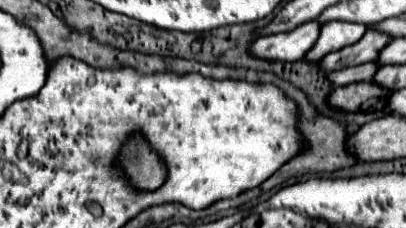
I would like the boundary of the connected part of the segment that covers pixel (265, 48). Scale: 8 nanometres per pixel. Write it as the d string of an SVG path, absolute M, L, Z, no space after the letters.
M306 21L304 25L298 25L292 31L264 35L252 45L252 53L264 59L298 61L308 53L308 49L312 49L312 45L316 45L320 37L320 27L322 23L318 21Z

